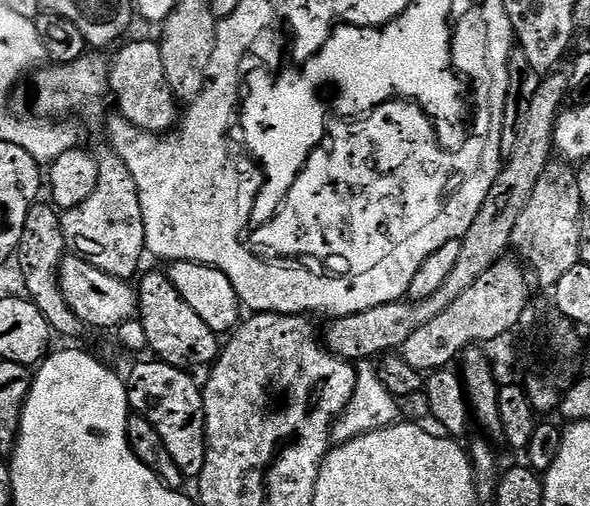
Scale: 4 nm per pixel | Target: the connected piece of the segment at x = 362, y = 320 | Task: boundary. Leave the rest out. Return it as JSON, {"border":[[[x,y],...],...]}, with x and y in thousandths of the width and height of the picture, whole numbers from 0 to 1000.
{"border":[[[920,148],[908,186],[902,186],[902,209],[895,209],[895,233],[888,249],[880,251],[875,273],[875,296],[861,302],[864,316],[846,330],[841,346],[829,358],[827,391],[820,391],[820,407],[814,407],[814,423],[807,423],[807,439],[793,447],[793,462],[780,474],[780,510],[773,526],[753,549],[753,565],[732,581],[732,589],[719,589],[697,597],[693,591],[658,597],[658,605],[632,605],[631,613],[617,613],[610,621],[575,625],[558,634],[553,656],[549,648],[549,680],[578,711],[605,715],[653,706],[669,692],[680,690],[683,676],[712,644],[732,636],[786,573],[797,567],[836,526],[842,514],[853,512],[866,488],[868,455],[875,455],[875,439],[881,423],[888,423],[888,407],[895,407],[895,391],[902,391],[902,375],[908,375],[908,360],[915,360],[915,344],[936,322],[939,291],[939,251],[954,219],[953,204],[963,184],[963,158],[958,148]]]}

